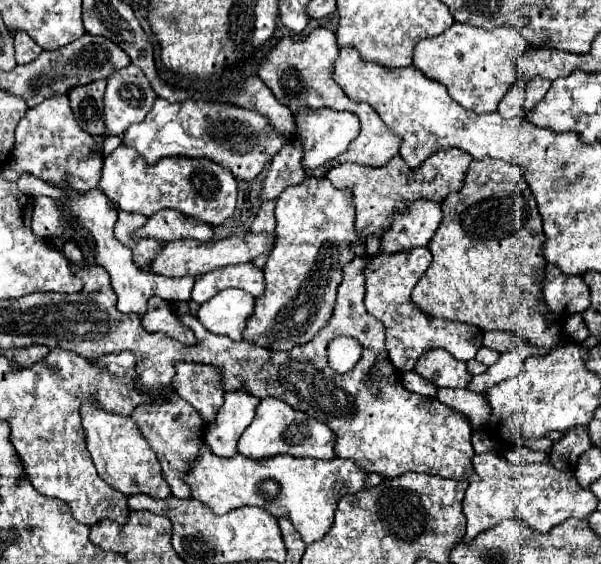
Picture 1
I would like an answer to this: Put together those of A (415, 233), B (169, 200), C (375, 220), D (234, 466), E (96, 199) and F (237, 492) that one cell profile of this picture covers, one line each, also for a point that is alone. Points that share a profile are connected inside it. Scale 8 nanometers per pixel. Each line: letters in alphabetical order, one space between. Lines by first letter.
A
B
C
D F
E

